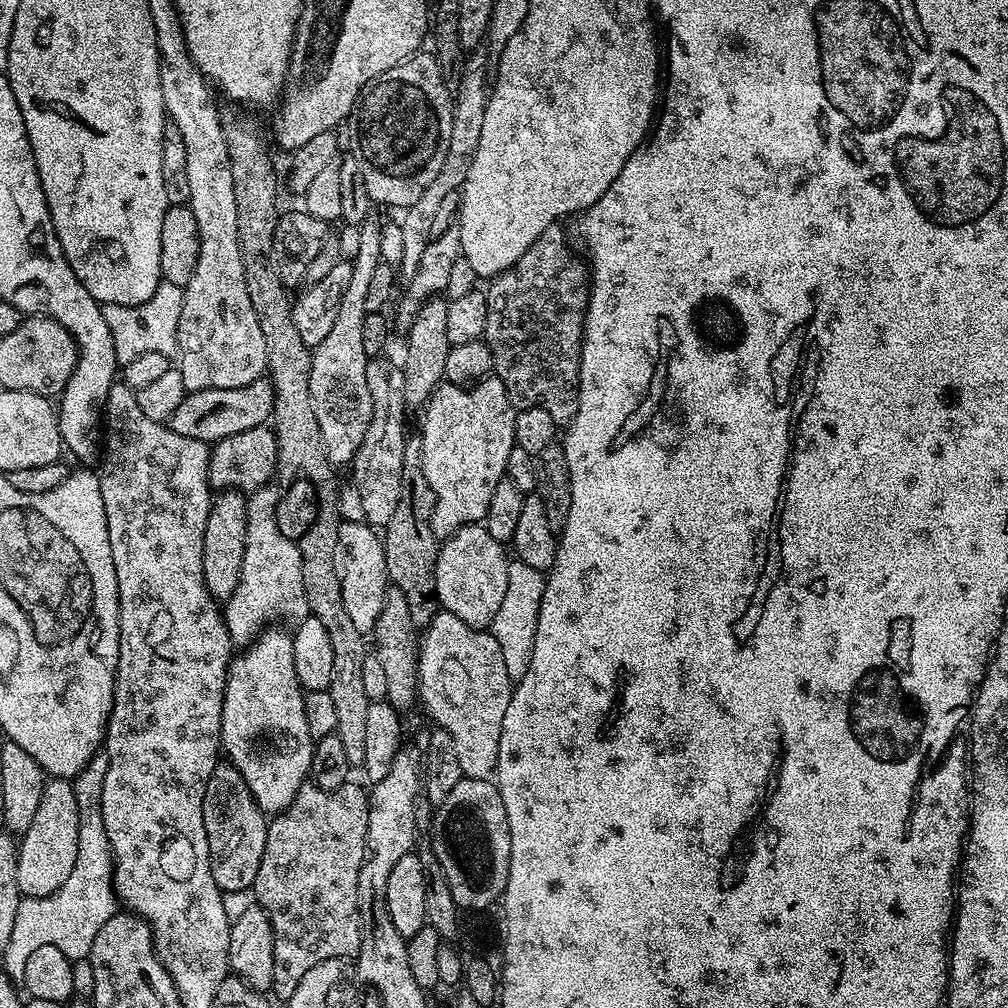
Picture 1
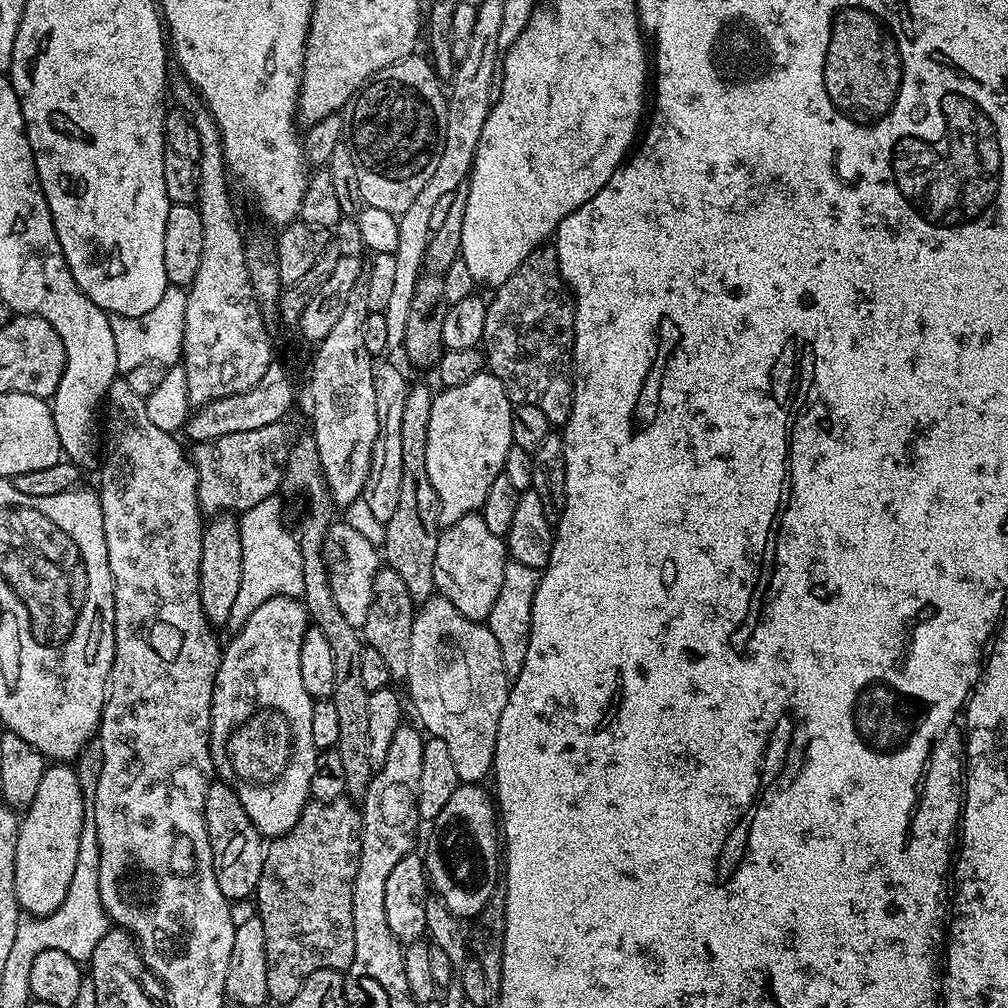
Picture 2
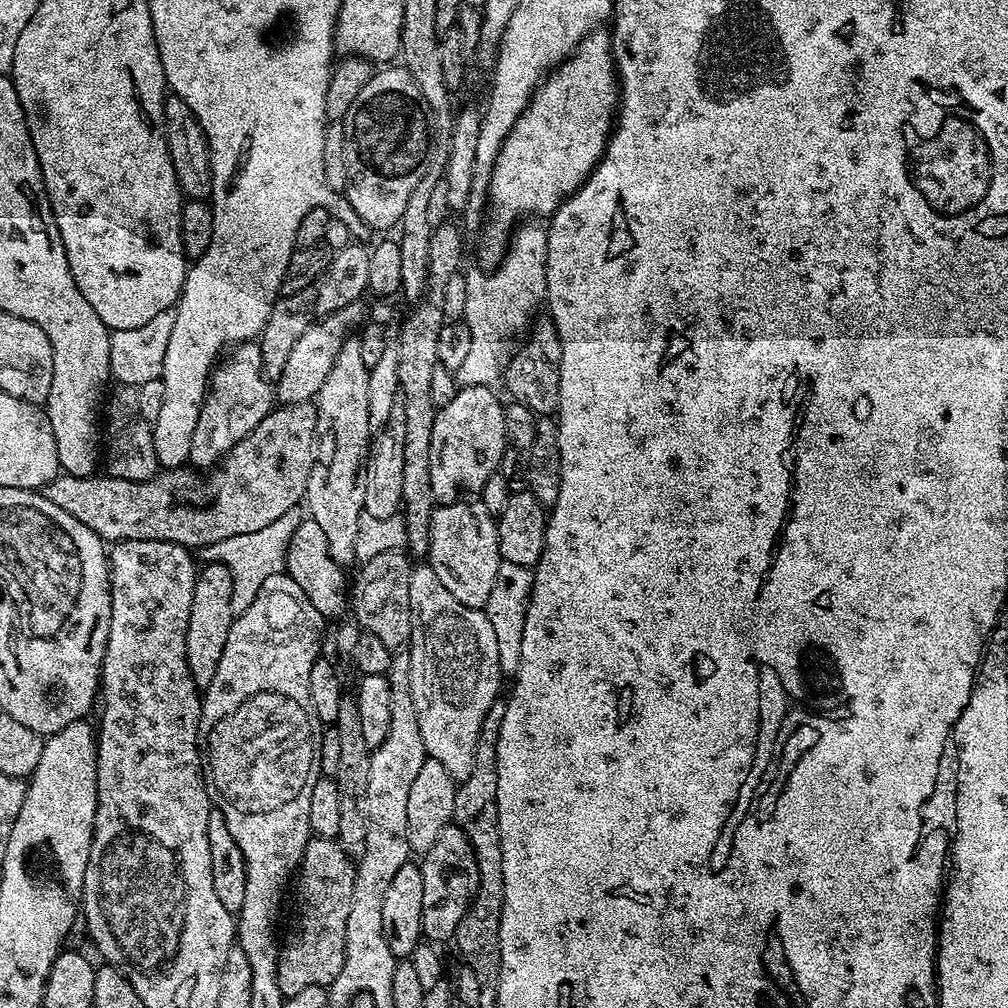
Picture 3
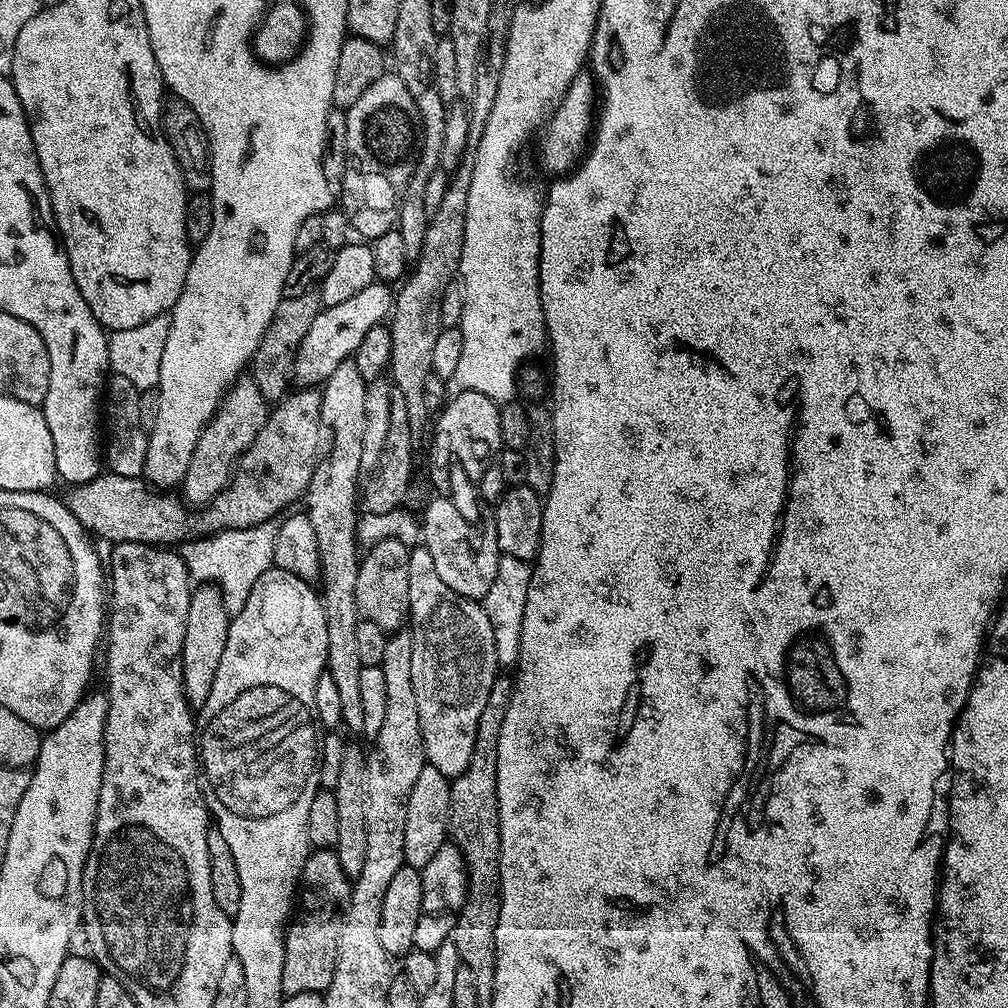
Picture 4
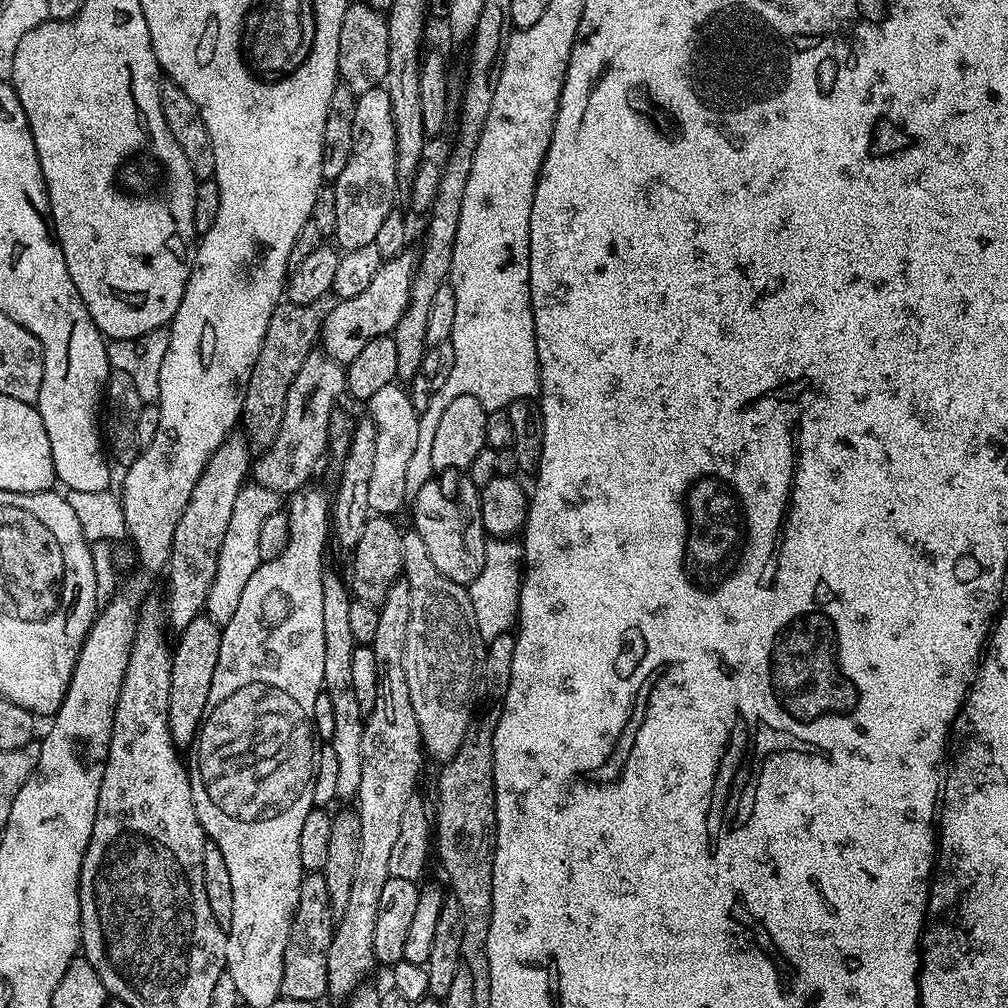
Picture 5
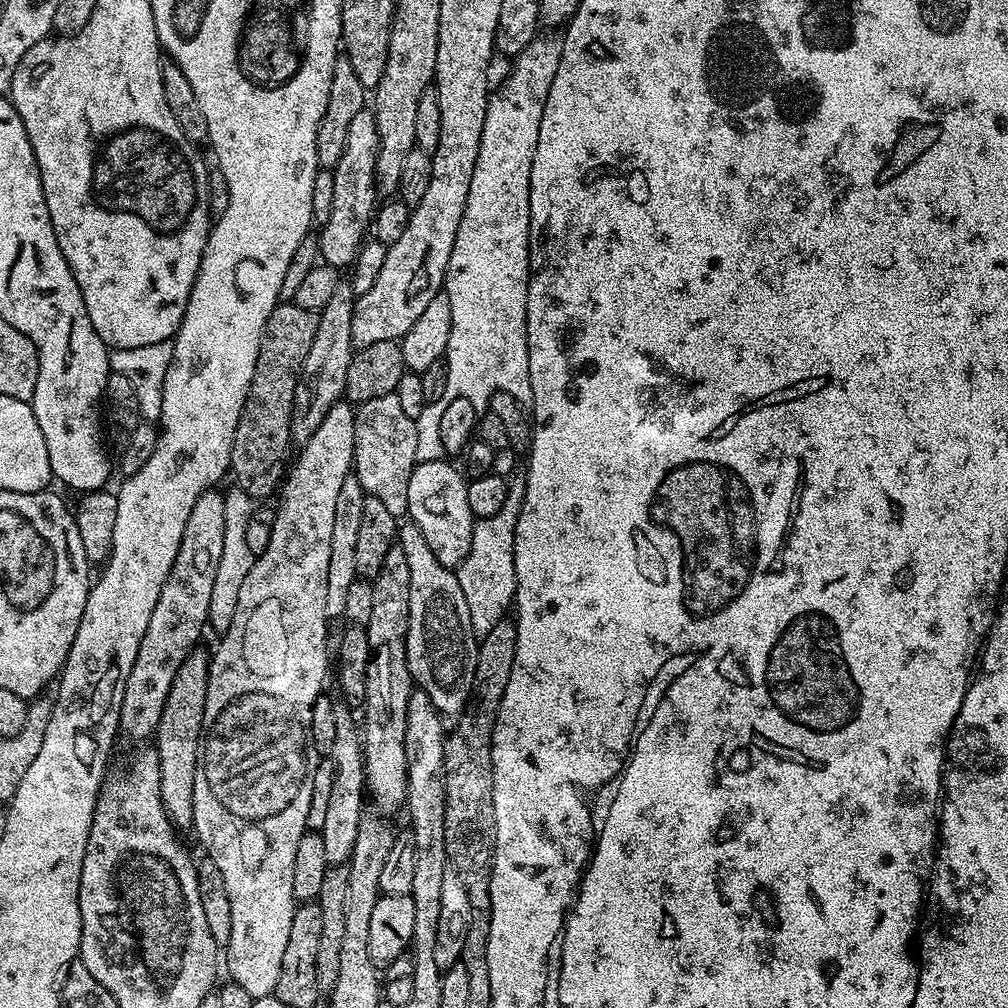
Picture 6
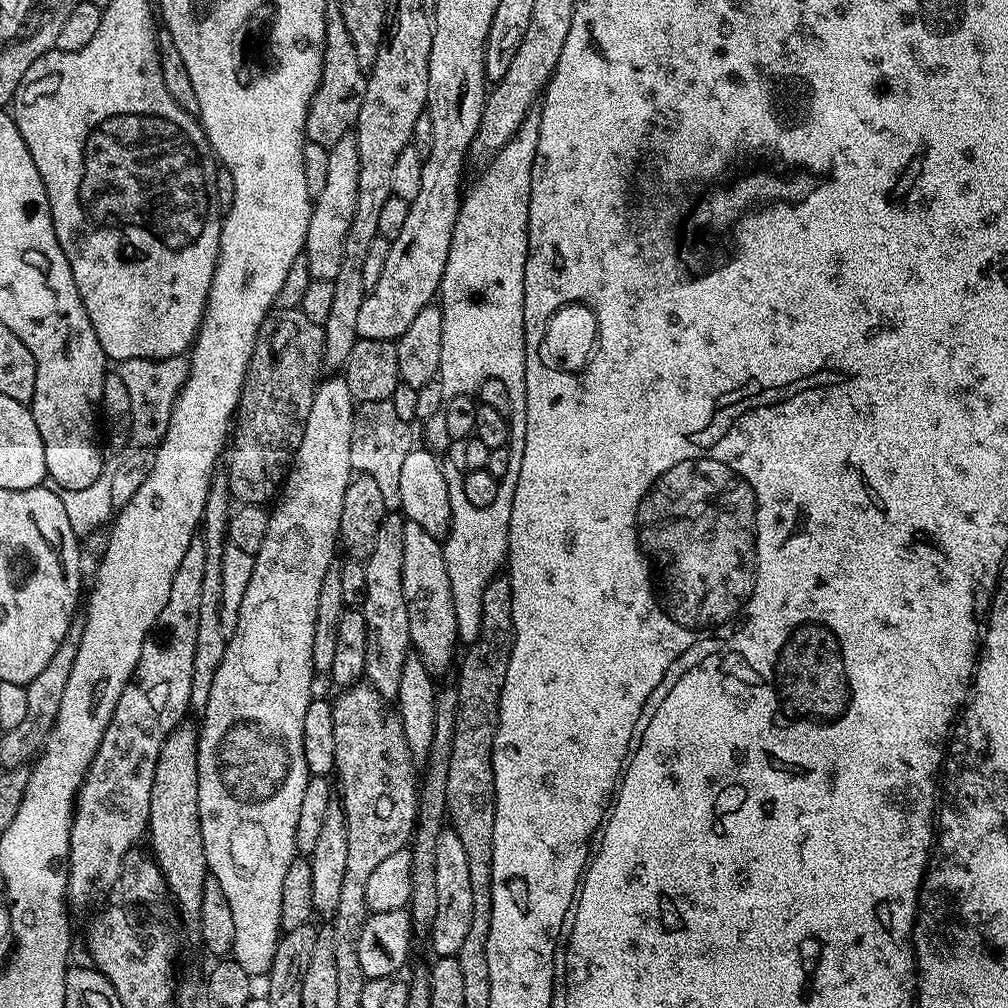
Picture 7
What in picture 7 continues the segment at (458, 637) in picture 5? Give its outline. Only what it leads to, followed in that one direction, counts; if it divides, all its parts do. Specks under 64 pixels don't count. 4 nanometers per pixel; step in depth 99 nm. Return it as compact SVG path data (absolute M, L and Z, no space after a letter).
M408 520L406 524L408 536L402 542L402 590L404 597L408 603L408 613L410 614L410 638L412 639L412 648L415 655L419 656L420 661L426 666L426 670L430 672L433 678L441 678L448 672L448 667L455 665L458 660L458 652L456 656L456 644L458 645L458 622L456 621L456 602L458 599L457 593L454 591L454 585L450 582L450 574L446 574L446 558L444 557L444 549L441 541L435 540L430 534L426 534L426 530L422 530L422 526L418 526L418 522Z

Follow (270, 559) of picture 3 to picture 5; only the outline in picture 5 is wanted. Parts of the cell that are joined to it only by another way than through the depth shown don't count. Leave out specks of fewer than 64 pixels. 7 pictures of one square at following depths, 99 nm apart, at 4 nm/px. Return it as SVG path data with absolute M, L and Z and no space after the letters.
M255 482L245 483L238 498L234 498L234 510L230 514L230 526L226 526L226 538L222 538L222 550L218 550L218 570L210 586L210 594L204 603L206 615L218 625L230 622L238 611L238 601L242 599L242 589L250 582L250 574L261 564L258 554L258 534L270 514L281 511L286 500L281 493L275 492Z

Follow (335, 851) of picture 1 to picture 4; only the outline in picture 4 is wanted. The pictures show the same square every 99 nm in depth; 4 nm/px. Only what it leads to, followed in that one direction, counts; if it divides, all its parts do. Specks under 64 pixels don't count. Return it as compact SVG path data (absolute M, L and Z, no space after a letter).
M316 850L309 855L304 863L302 874L298 877L300 884L300 896L298 892L298 911L294 919L287 925L284 938L284 965L282 966L282 990L285 997L294 994L306 994L318 992L323 994L330 986L336 955L338 954L338 934L342 934L342 922L344 911L350 902L352 893L352 880L342 870L335 851Z

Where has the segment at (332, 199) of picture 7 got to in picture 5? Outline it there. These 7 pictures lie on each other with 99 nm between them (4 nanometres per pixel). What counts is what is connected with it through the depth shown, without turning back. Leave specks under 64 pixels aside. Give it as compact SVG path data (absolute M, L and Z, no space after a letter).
M383 87L366 90L357 96L354 110L354 130L350 158L334 182L338 226L335 243L344 252L358 250L358 246L374 244L378 230L386 216L394 209L396 186L396 126L392 103Z

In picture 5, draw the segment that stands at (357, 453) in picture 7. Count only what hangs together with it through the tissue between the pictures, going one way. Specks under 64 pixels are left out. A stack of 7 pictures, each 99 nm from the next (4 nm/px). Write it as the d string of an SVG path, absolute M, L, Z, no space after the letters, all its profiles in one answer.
M396 382L390 386L382 386L382 390L377 390L374 398L366 402L366 408L372 411L369 412L370 418L376 424L374 471L370 473L370 506L373 513L395 517L396 511L403 506L404 499L406 504L410 496L408 471L412 468L412 459L415 458L416 447L420 444L422 416L414 410L408 397L407 387Z

